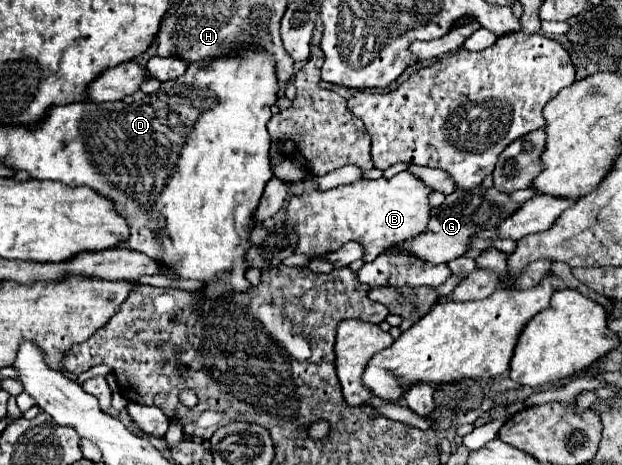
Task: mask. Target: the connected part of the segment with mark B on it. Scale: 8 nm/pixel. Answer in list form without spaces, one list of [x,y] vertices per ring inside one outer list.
[[[400,172],[392,178],[360,180],[354,184],[330,188],[330,190],[308,188],[300,196],[292,196],[288,202],[288,208],[286,208],[286,226],[290,230],[294,230],[298,236],[298,244],[296,244],[294,252],[314,258],[318,254],[324,256],[324,254],[336,252],[348,240],[356,240],[356,242],[362,242],[362,246],[364,246],[364,262],[372,262],[378,254],[382,254],[392,244],[426,230],[426,222],[430,220],[428,194],[430,194],[430,188],[422,180],[412,176],[410,172]]]

